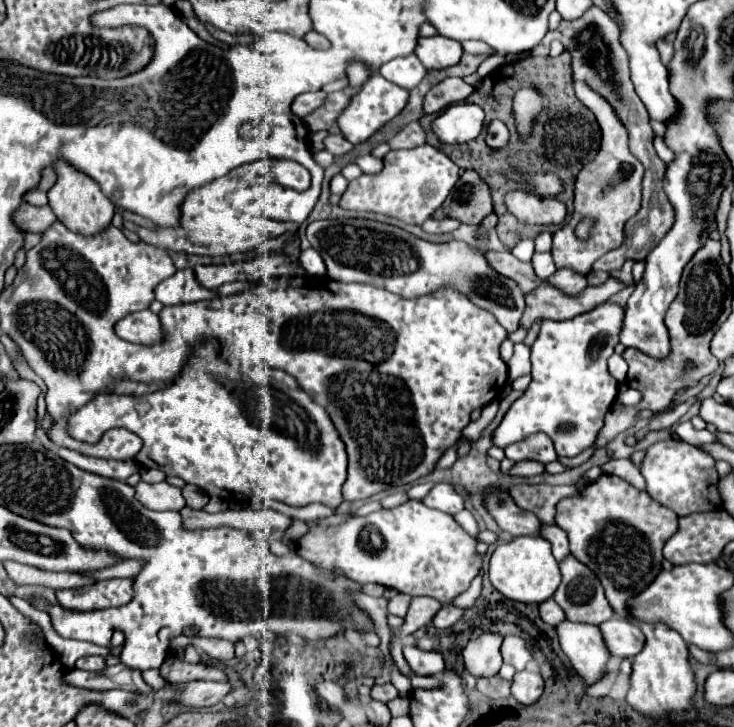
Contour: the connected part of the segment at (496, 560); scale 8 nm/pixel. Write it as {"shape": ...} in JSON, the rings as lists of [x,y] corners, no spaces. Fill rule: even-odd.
{"shape":[[[520,536],[520,538],[512,538],[510,542],[502,542],[494,550],[490,558],[488,578],[492,586],[506,598],[526,604],[532,602],[540,604],[556,592],[560,584],[560,570],[558,570],[558,562],[552,556],[552,546],[548,540],[540,536]]]}

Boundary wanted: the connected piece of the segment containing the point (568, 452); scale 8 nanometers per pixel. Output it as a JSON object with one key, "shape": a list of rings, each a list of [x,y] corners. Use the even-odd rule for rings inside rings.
{"shape":[[[604,302],[592,312],[566,322],[544,320],[532,344],[532,382],[494,430],[492,444],[506,448],[532,434],[544,432],[552,438],[558,456],[578,456],[592,446],[604,426],[606,410],[610,410],[618,394],[618,382],[608,372],[608,358],[618,344],[622,316],[622,306]],[[564,422],[572,422],[574,430],[560,432],[558,426]]]}

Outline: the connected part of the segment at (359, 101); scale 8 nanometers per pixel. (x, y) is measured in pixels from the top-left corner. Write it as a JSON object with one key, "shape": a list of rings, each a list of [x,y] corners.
{"shape":[[[372,74],[366,80],[366,84],[360,88],[360,92],[354,94],[350,104],[342,110],[342,114],[338,118],[338,128],[340,128],[342,136],[348,138],[348,142],[360,144],[360,142],[368,140],[376,130],[380,130],[396,114],[400,114],[400,110],[406,106],[406,100],[408,100],[408,90],[384,80],[380,74]]]}

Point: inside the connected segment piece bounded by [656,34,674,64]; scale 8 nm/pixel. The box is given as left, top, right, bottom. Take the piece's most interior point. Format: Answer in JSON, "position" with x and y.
{"position":[665,47]}

